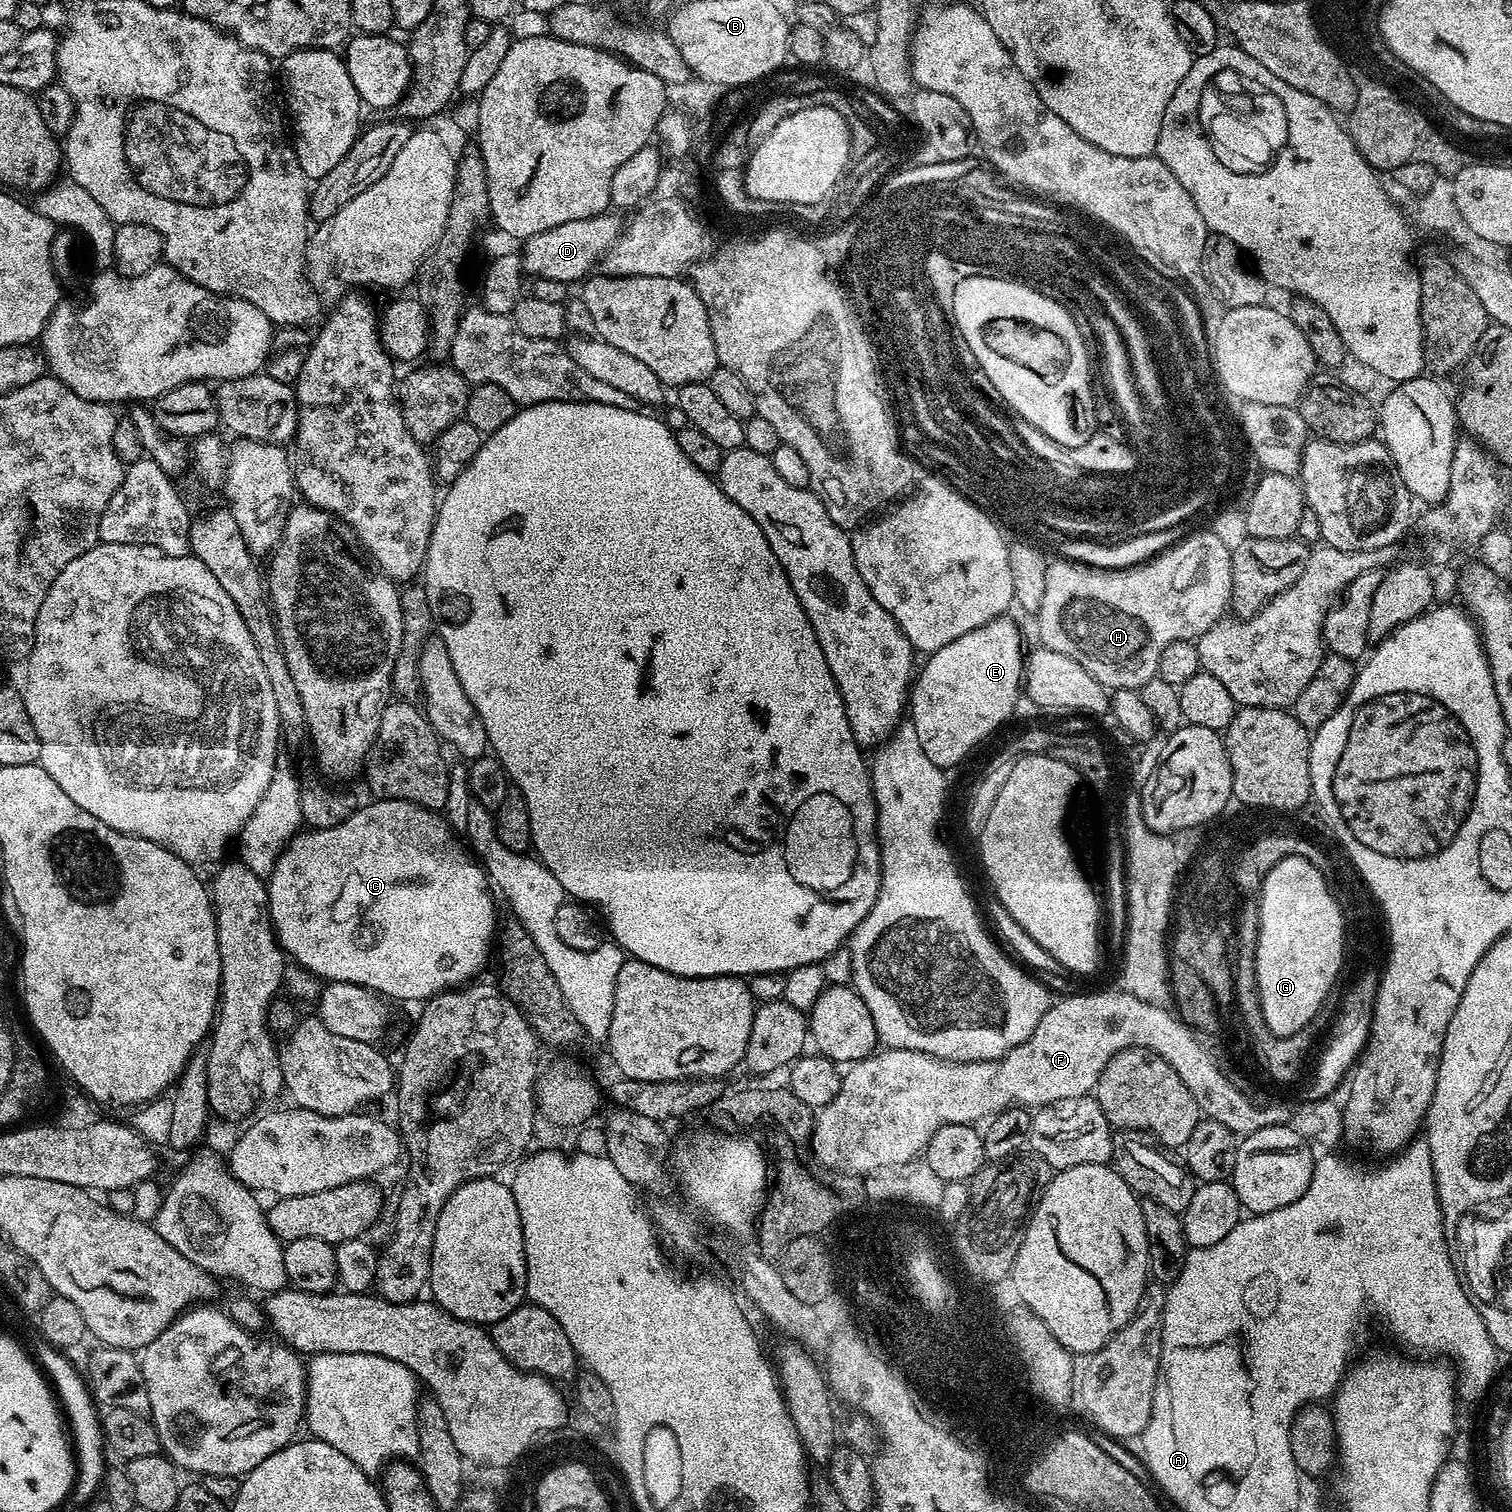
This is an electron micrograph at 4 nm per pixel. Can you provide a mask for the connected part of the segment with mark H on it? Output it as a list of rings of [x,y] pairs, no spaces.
[[[1196,532],[1185,535],[1183,539],[1177,541],[1171,548],[1167,548],[1157,553],[1152,559],[1145,560],[1143,563],[1136,564],[1126,568],[1095,568],[1089,564],[1082,564],[1075,559],[1062,560],[1056,558],[1048,565],[1046,572],[1046,594],[1042,594],[1042,606],[1038,613],[1040,619],[1040,641],[1043,647],[1054,650],[1058,654],[1066,654],[1066,658],[1074,658],[1086,669],[1087,672],[1096,679],[1100,684],[1109,690],[1117,688],[1135,688],[1139,690],[1144,683],[1150,682],[1158,676],[1160,670],[1160,659],[1162,650],[1170,646],[1173,640],[1190,640],[1195,641],[1210,626],[1214,626],[1229,611],[1233,603],[1232,598],[1232,554],[1229,545],[1224,545],[1218,537],[1212,532]]]

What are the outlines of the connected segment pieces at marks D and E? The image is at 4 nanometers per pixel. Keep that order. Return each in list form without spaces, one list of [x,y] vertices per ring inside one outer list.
[[[601,214],[591,216],[585,220],[562,222],[562,226],[554,226],[554,230],[546,230],[542,234],[534,234],[530,239],[523,241],[522,248],[524,248],[524,252],[522,251],[522,263],[525,273],[532,278],[554,279],[556,282],[567,286],[572,286],[575,280],[577,280],[577,282],[583,281],[585,277],[593,271],[591,268],[607,254],[608,247],[610,247],[619,236],[621,239],[622,224],[620,228],[619,218],[612,215],[616,214]]]
[[[1011,615],[997,616],[989,624],[970,630],[970,634],[962,634],[962,638],[954,638],[946,646],[931,653],[924,664],[924,669],[915,677],[910,688],[910,722],[916,731],[918,742],[922,742],[922,750],[926,750],[926,758],[937,764],[939,768],[951,770],[960,764],[995,728],[1000,728],[1012,716],[1016,708],[1016,699],[1022,696],[1022,656],[1020,660],[1020,632],[1011,620]]]

